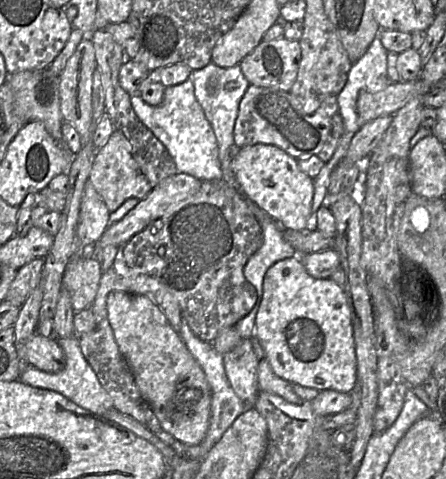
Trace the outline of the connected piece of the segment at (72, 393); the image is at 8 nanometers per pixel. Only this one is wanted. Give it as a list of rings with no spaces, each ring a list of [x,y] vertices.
[[[77,336],[58,338],[57,344],[65,354],[65,365],[56,373],[47,373],[36,367],[26,367],[19,375],[18,380],[32,387],[51,390],[60,393],[78,406],[90,412],[103,416],[108,410],[114,409],[113,400],[100,384],[95,372],[83,357]]]

